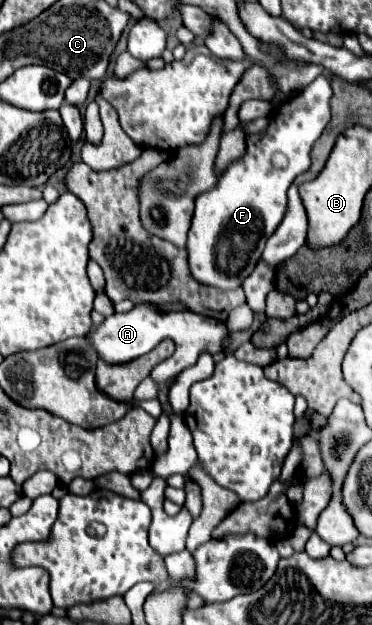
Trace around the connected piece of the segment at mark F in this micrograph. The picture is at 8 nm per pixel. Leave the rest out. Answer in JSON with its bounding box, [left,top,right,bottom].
[188,75,332,289]

